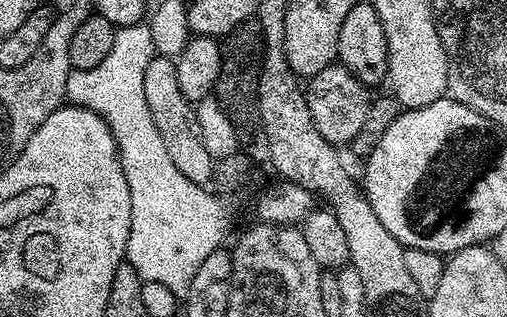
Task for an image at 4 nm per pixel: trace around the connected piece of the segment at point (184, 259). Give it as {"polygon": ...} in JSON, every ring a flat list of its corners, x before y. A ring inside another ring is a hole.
{"polygon":[[140,26,125,27,115,30,113,51,105,55,102,63,88,69,72,69,67,80,66,100,82,109,91,109,106,119,111,126,111,134,119,148,121,167,125,171,125,179,129,183,129,199,133,203,133,219,129,231,127,256,125,258,137,271,143,282,162,283,182,299,189,291,189,283,193,283,193,275,201,268,201,263,208,255,213,255,223,244,227,232,231,229,231,217,227,209,208,190,197,183,189,183,181,171,177,171,173,159,169,159,169,151,165,151,165,142,157,131,157,123,153,123,153,115,149,115,149,103,145,103,145,67,146,56,139,54]]}

